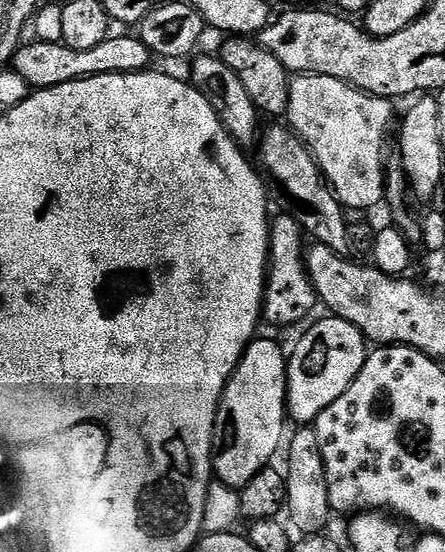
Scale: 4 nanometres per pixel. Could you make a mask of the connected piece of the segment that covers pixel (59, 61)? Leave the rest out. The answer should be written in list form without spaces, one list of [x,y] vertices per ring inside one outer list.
[[[111,35],[104,43],[94,45],[91,49],[79,49],[59,41],[38,41],[26,53],[27,63],[34,65],[33,80],[42,81],[38,83],[43,86],[75,81],[78,77],[95,77],[98,73],[130,73],[151,68],[150,49],[138,37]]]

